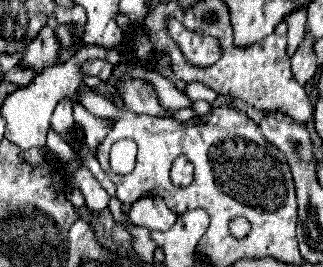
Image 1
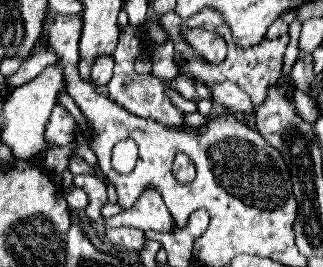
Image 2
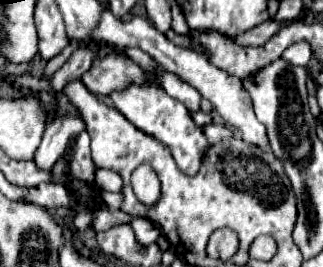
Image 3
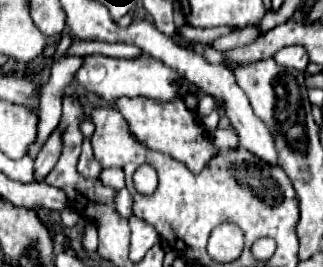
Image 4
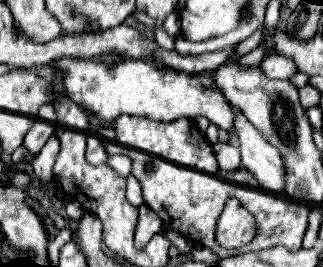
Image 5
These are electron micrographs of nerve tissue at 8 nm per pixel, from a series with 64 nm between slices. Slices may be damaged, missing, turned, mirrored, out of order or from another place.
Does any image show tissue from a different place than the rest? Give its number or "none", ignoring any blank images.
none

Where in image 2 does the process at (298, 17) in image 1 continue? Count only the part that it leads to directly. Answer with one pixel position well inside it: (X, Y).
(318, 228)

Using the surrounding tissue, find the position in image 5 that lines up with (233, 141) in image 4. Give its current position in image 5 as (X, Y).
(230, 152)

